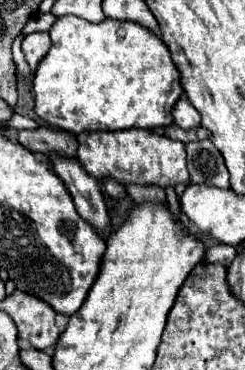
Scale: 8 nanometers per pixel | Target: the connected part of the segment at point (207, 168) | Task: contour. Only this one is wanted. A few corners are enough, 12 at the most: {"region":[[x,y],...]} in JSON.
{"region":[[208,141],[186,145],[192,183],[228,189],[228,169]]}

